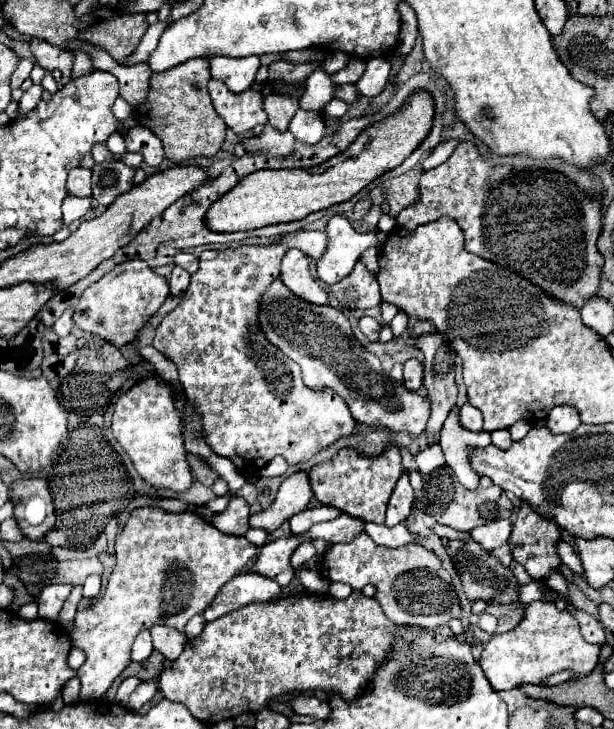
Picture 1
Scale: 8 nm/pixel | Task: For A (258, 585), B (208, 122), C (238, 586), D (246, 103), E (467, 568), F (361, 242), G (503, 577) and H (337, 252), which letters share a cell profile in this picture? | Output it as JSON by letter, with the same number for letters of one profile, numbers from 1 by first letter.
{"A":1,"B":2,"C":1,"D":3,"E":4,"F":5,"G":4,"H":5}

